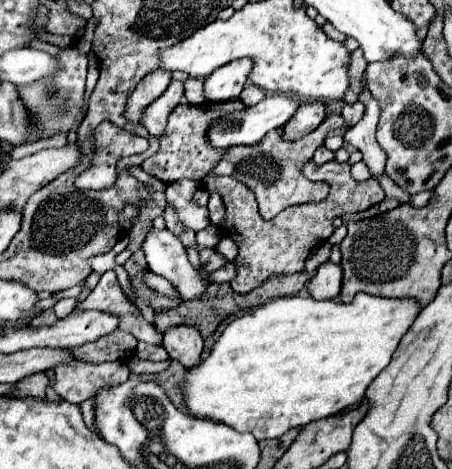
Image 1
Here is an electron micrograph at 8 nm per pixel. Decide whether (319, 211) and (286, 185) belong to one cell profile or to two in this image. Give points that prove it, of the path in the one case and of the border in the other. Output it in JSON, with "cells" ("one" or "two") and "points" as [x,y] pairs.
{"cells":"two","points":[[278,214],[289,208],[289,206],[306,204],[307,202],[322,202],[325,198],[328,198],[329,184],[309,180],[302,171],[305,165]]}

